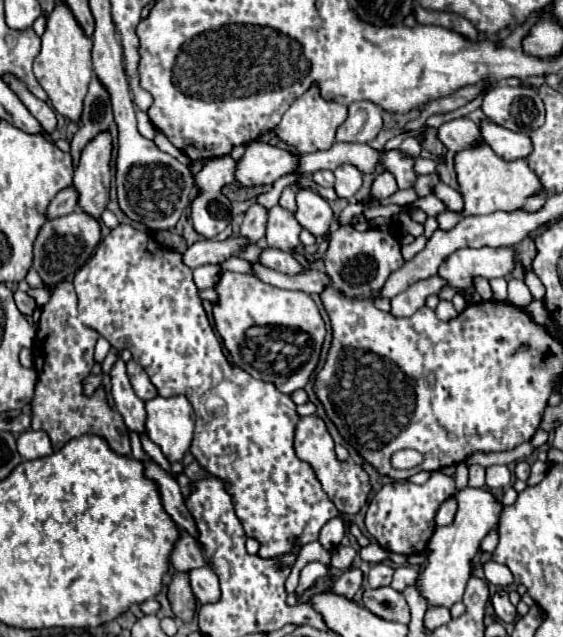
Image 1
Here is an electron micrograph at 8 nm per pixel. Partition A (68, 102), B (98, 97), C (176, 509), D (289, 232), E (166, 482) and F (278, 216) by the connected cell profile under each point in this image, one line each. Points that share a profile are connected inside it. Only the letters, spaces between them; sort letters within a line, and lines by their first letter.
A
B
C E
D F

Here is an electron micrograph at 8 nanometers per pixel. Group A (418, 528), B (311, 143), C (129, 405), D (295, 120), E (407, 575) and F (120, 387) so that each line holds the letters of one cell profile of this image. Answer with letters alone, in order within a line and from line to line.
A
B D
C F
E

